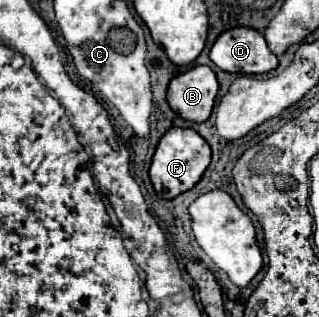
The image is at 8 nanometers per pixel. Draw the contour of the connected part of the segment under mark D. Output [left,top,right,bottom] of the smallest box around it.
[209,27,277,75]

